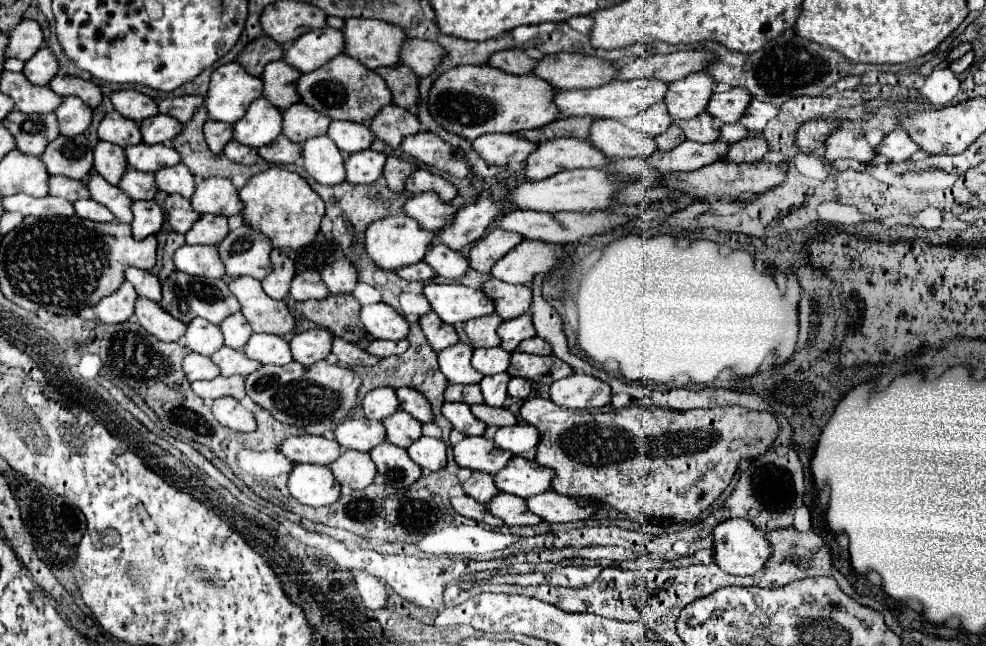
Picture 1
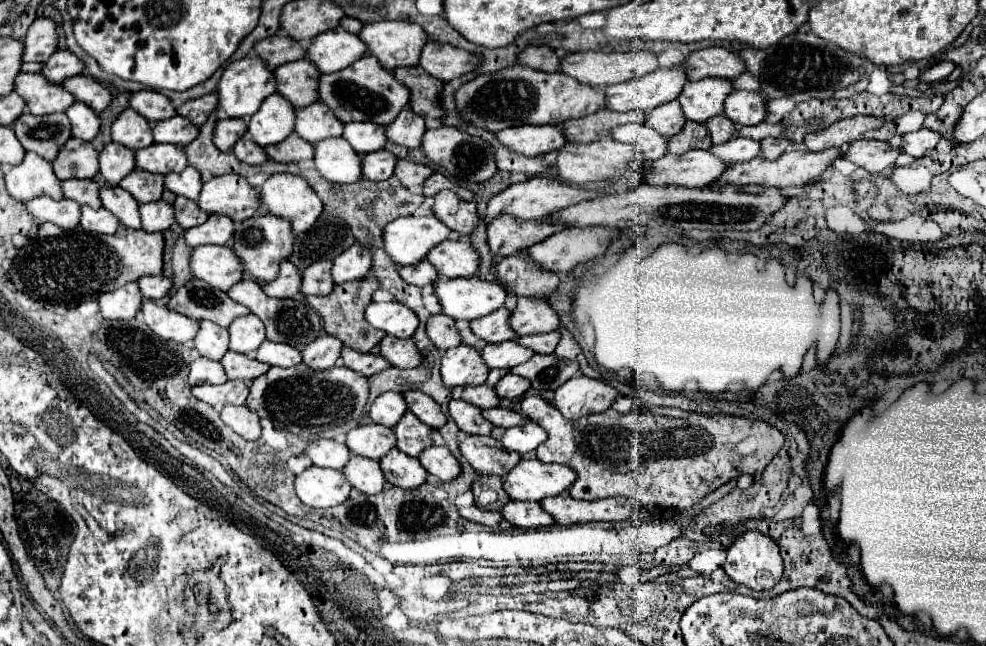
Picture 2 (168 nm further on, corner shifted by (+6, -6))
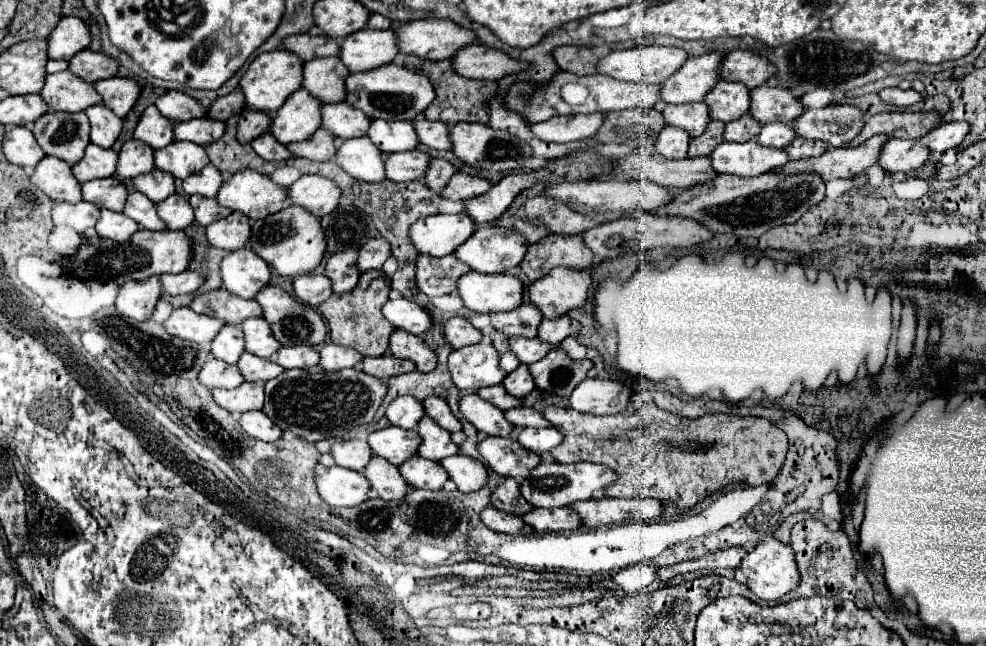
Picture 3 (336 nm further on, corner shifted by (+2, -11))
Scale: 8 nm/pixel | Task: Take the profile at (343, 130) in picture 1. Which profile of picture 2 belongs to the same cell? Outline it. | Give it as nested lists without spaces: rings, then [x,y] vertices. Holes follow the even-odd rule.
[[[350,122],[346,124],[342,136],[348,138],[348,142],[358,154],[382,150],[388,142],[386,126],[378,126],[374,122]]]

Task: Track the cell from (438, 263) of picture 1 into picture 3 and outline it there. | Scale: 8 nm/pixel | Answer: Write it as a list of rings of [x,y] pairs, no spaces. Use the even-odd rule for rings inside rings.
[[[486,223],[480,225],[480,229],[454,251],[454,257],[468,265],[470,271],[494,275],[508,273],[516,267],[526,249],[524,239],[516,231]]]

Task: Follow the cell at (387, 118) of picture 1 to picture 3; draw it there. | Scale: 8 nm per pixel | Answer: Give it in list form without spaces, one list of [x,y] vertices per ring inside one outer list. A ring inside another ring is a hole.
[[[418,117],[418,119],[414,119],[414,131],[422,145],[426,145],[430,149],[450,149],[448,127],[444,123]]]

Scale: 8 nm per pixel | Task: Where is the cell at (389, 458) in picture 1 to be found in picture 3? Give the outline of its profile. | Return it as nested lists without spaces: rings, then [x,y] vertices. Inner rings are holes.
[[[414,455],[408,461],[404,461],[398,467],[398,471],[404,477],[404,481],[414,489],[442,489],[444,481],[448,479],[448,473],[442,471],[442,467],[438,465],[440,463],[436,461],[428,461]]]

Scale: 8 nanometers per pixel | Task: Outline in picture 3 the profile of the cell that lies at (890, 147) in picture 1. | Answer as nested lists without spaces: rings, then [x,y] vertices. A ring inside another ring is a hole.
[[[942,123],[942,125],[934,127],[934,131],[930,131],[930,135],[926,135],[926,147],[930,151],[944,153],[950,147],[958,147],[962,143],[962,139],[966,137],[968,129],[970,129],[968,123]]]

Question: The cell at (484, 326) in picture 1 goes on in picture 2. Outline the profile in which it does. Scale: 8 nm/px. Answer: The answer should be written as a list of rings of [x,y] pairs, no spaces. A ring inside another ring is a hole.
[[[498,308],[498,310],[486,314],[486,318],[484,316],[476,318],[474,322],[470,322],[470,326],[476,336],[484,338],[488,344],[496,344],[496,342],[516,338],[514,330],[510,328],[510,316],[512,316],[512,312],[508,308]]]

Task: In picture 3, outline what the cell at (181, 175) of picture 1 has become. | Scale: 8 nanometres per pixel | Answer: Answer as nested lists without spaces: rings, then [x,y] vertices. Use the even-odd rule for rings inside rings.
[[[206,165],[200,173],[194,173],[182,181],[182,189],[186,195],[202,195],[202,197],[216,197],[222,185],[222,175],[216,167]]]

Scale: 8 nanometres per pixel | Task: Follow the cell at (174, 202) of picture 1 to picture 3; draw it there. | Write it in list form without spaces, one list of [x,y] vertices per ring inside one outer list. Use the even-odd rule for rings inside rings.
[[[192,195],[190,197],[190,205],[194,209],[196,223],[202,225],[202,227],[206,227],[206,225],[210,225],[210,223],[214,223],[214,221],[224,219],[226,215],[230,215],[230,211],[224,209],[224,207],[220,207],[216,203],[216,199],[206,199],[202,195]]]

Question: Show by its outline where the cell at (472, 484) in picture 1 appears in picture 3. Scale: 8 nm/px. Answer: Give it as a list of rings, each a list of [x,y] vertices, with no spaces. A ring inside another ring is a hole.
[[[506,477],[490,495],[490,505],[494,505],[496,509],[504,511],[504,513],[512,513],[512,515],[526,515],[532,505],[522,499],[520,495],[520,485],[516,483],[516,479]]]

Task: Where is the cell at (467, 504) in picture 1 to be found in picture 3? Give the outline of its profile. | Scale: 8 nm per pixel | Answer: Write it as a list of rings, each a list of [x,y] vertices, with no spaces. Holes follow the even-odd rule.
[[[486,507],[484,511],[480,511],[480,519],[492,531],[510,533],[510,535],[530,535],[532,533],[532,529],[522,521],[522,517],[502,513],[494,507]]]

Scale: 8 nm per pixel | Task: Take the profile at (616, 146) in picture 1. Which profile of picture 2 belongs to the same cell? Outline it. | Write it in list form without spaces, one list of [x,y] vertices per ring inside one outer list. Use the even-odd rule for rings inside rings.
[[[624,124],[612,130],[612,138],[618,142],[628,142],[646,154],[648,160],[660,160],[668,152],[668,138],[658,134],[646,124]]]

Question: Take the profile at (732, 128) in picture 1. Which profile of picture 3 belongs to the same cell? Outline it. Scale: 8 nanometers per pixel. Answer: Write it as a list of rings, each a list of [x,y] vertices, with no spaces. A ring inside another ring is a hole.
[[[830,105],[804,111],[798,119],[794,119],[794,123],[790,123],[790,127],[794,127],[800,137],[842,147],[842,143],[848,143],[854,135],[858,135],[864,121],[862,113],[852,105]]]

